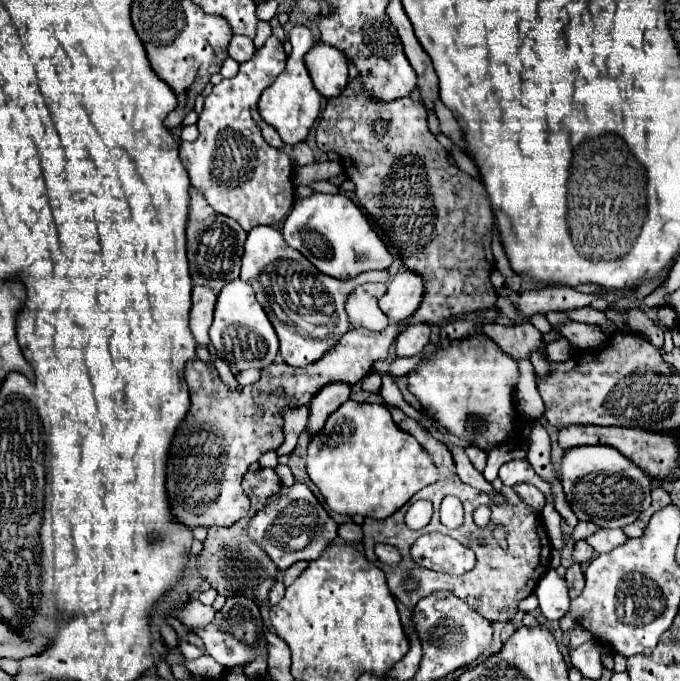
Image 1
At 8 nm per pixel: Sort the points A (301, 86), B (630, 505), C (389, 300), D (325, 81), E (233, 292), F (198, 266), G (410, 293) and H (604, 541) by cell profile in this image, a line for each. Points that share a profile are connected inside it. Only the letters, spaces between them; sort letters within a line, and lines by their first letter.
A
B
C G
D
E
F
H

